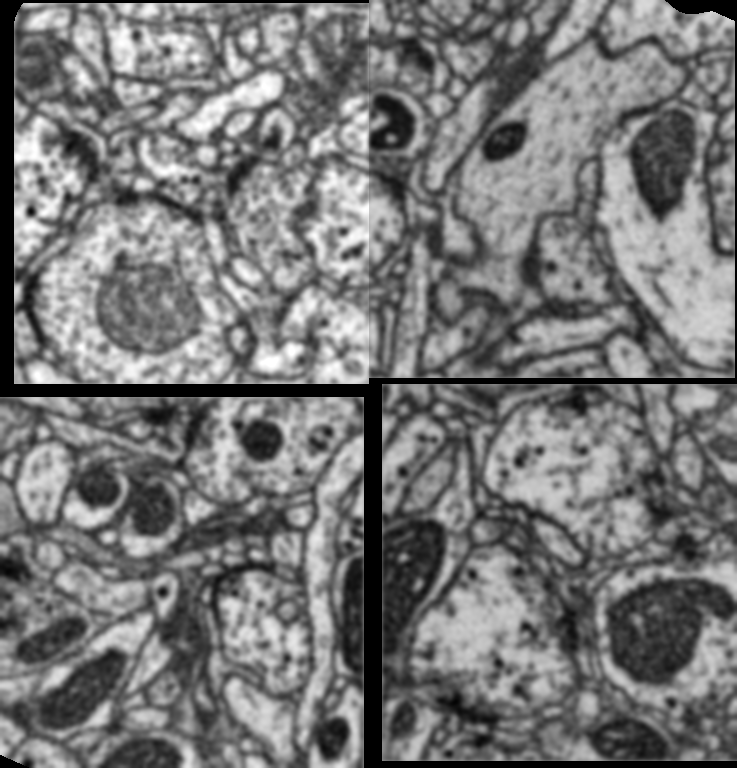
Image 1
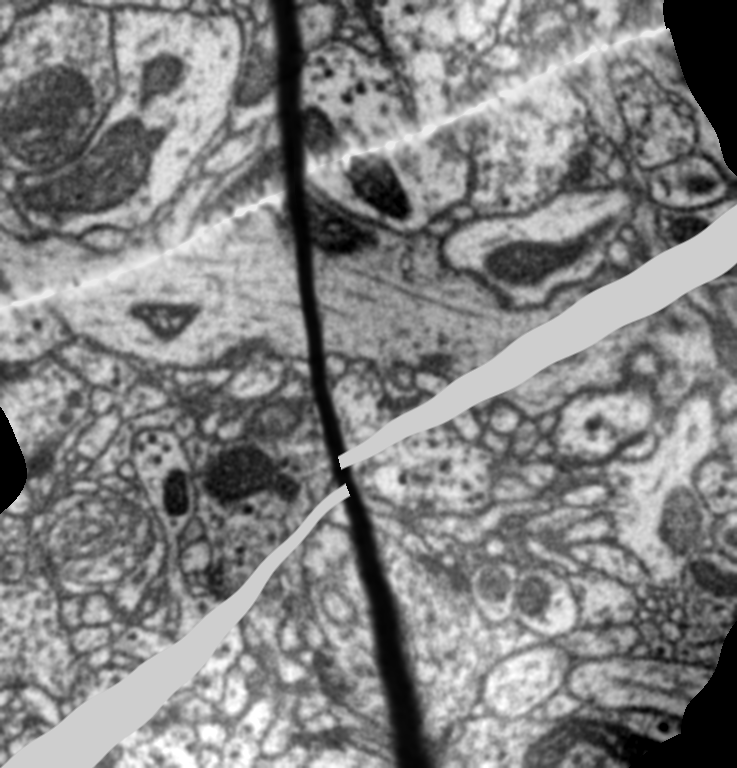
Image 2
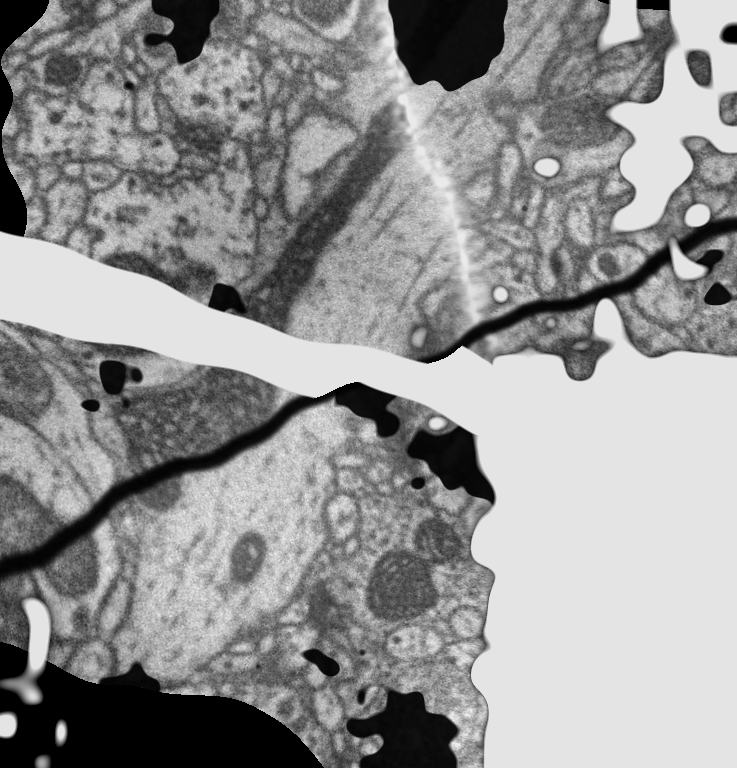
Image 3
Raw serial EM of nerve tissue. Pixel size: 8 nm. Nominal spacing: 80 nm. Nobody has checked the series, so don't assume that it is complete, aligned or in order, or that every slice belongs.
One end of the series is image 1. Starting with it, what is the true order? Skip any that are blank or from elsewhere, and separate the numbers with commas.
1, 2, 3

